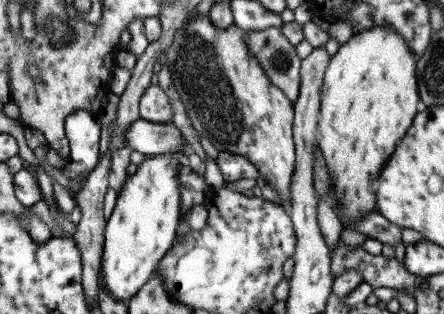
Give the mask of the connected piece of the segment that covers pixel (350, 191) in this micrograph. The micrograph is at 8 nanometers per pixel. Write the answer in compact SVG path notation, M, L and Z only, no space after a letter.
M382 25L363 30L362 32L353 33L346 43L339 45L336 53L332 55L332 58L326 65L319 92L320 114L317 120L317 148L319 153L323 156L328 171L331 190L329 198L331 198L331 202L333 202L333 212L336 214L338 220L341 221L341 224L342 222L357 222L357 220L360 220L361 216L365 216L365 213L369 212L369 210L377 210L375 188L373 187L373 184L377 182L378 175L381 174L383 163L389 159L391 154L393 154L394 148L396 148L394 144L404 136L404 132L408 130L412 118L414 118L416 112L421 109L416 84L415 59L416 58L406 46L404 39L389 26Z

